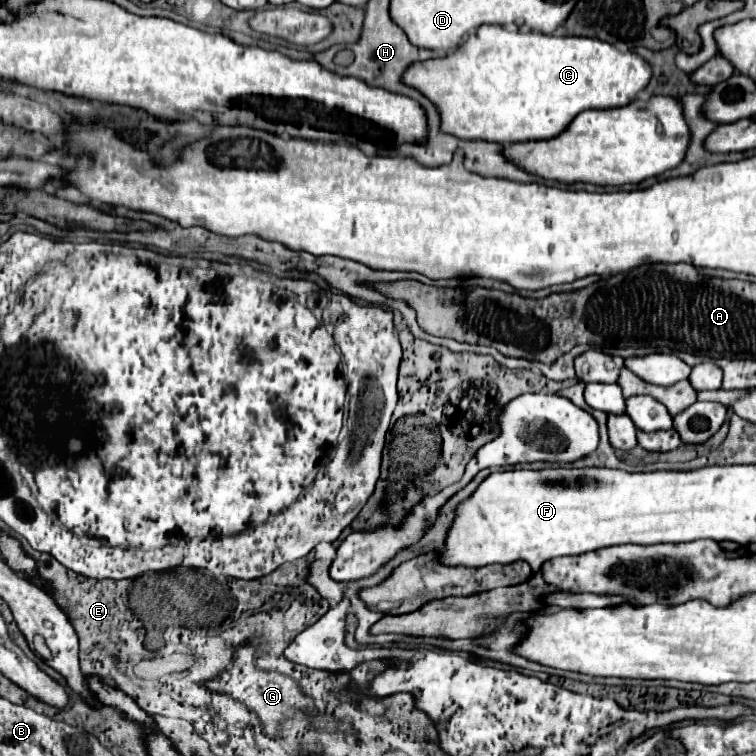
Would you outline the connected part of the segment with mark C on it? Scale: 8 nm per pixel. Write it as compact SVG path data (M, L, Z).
M516 24L505 25L482 25L478 28L478 32L474 36L470 36L468 42L464 42L464 46L458 46L456 52L450 52L444 58L436 58L436 60L426 60L426 62L416 62L414 66L408 68L408 72L404 74L404 82L418 88L422 94L426 94L440 110L442 114L442 130L448 134L454 134L458 138L464 140L488 140L488 142L498 142L498 144L512 144L512 142L526 142L526 140L546 140L546 138L554 138L560 132L564 132L564 128L570 126L570 122L584 110L606 110L606 108L618 108L618 106L626 106L632 100L636 100L638 92L642 92L648 82L652 78L652 66L636 52L632 50L618 50L614 44L608 44L604 40L596 40L596 38L568 38L568 36L552 36L552 34L540 34L530 30L526 24L516 26Z

